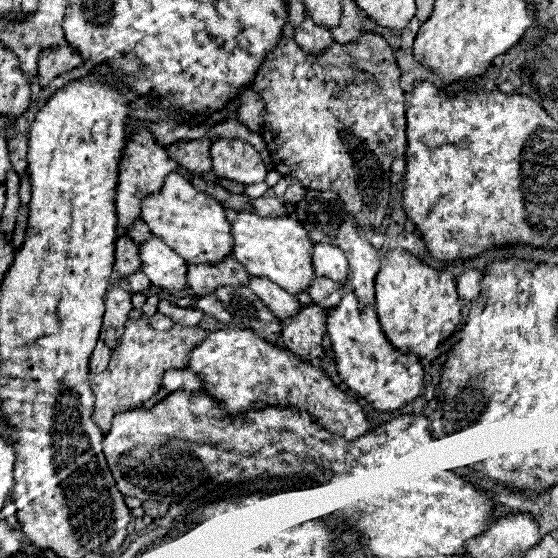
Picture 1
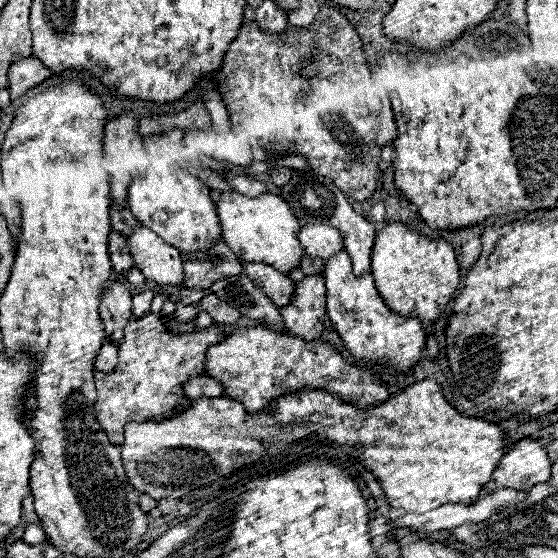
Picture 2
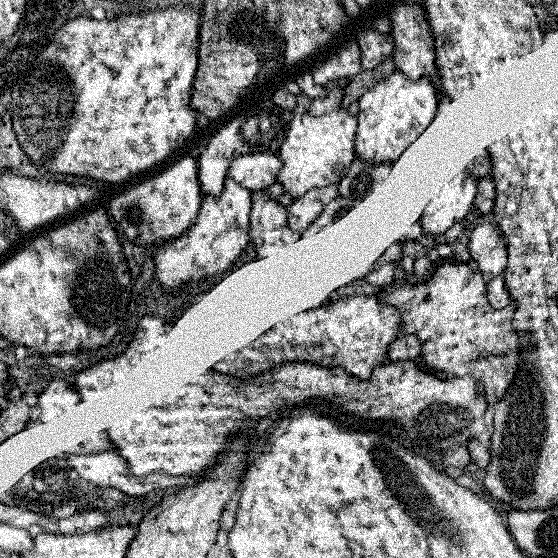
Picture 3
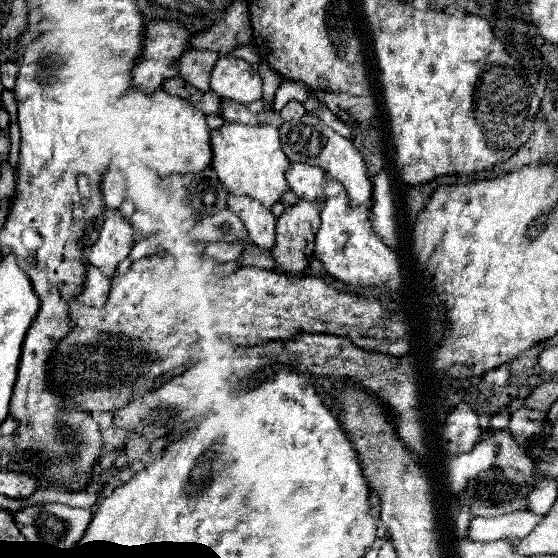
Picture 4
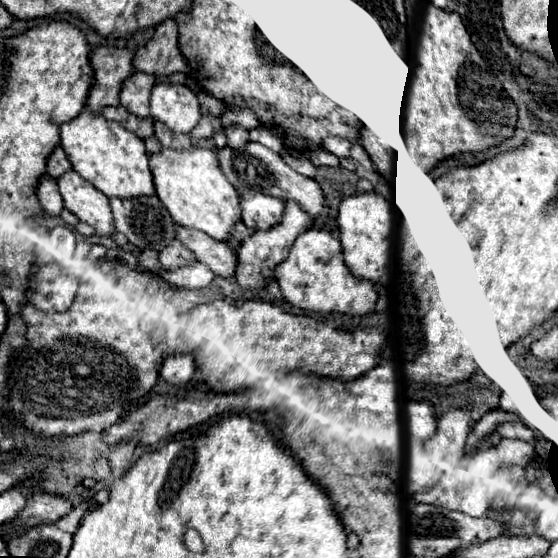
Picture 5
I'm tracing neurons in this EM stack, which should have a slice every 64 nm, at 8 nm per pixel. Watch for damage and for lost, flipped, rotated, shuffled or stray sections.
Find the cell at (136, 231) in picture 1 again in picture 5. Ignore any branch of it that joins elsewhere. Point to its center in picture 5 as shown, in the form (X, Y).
(57, 163)

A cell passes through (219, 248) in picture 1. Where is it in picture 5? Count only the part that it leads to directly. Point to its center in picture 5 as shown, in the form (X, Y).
(112, 160)

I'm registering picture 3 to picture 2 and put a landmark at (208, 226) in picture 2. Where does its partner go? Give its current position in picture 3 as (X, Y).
(361, 149)

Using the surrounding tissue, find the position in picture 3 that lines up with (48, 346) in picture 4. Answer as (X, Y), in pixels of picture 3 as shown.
(543, 339)

